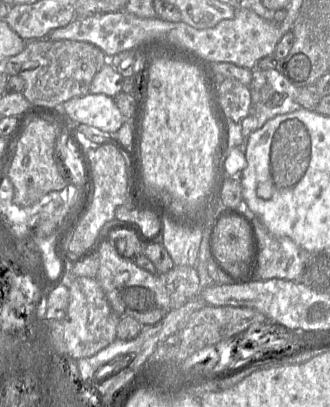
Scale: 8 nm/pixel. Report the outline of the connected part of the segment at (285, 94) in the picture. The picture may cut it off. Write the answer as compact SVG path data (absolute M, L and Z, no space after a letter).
M252 70L249 84L251 104L248 115L240 121L245 139L277 115L294 112L301 107L296 102L297 87L277 70Z

